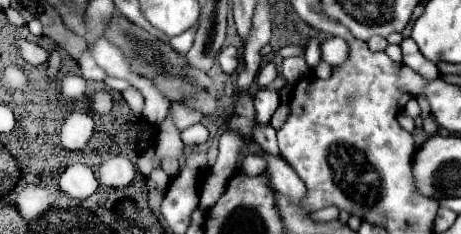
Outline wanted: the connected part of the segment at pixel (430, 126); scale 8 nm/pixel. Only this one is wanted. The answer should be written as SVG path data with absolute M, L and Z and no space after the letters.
M418 98L418 104L422 108L423 129L426 130L428 136L431 136L438 131L438 128L436 128L436 122L432 120L432 116L430 116L430 106L426 104L424 98Z

